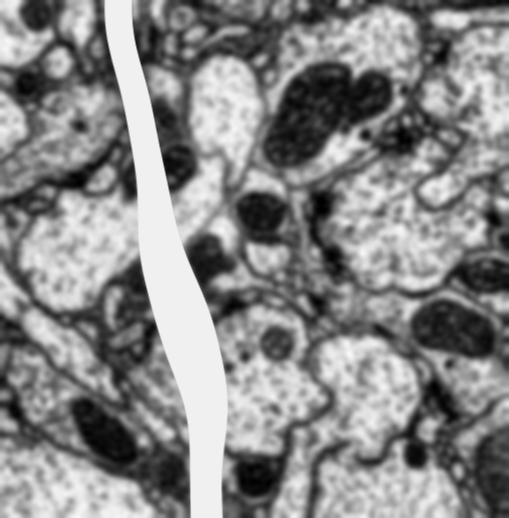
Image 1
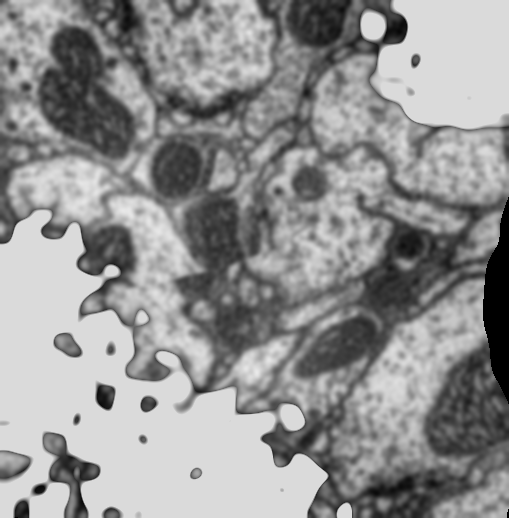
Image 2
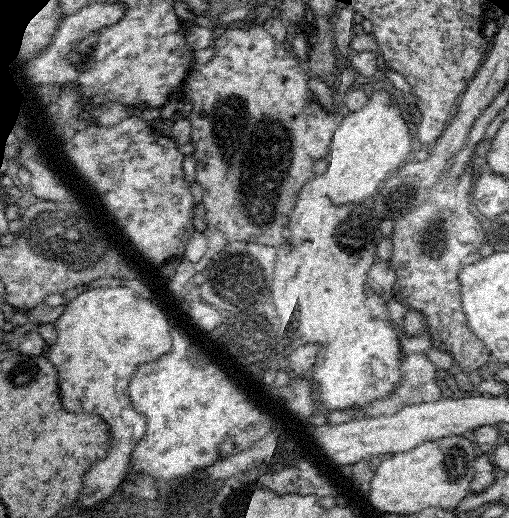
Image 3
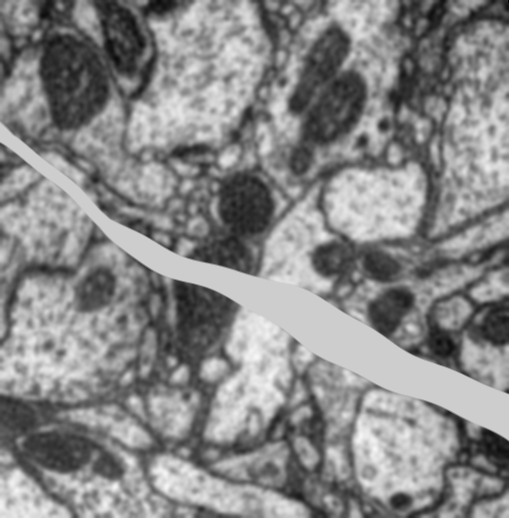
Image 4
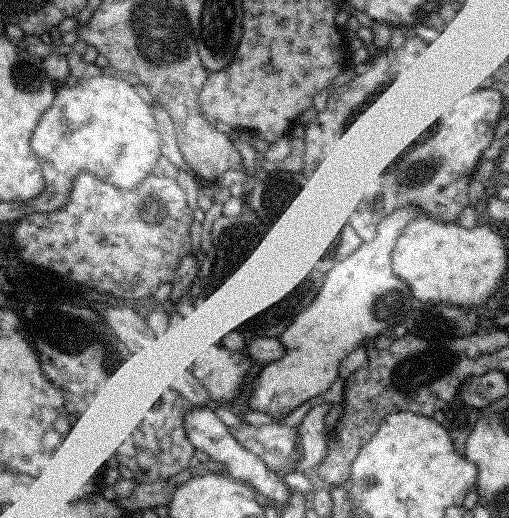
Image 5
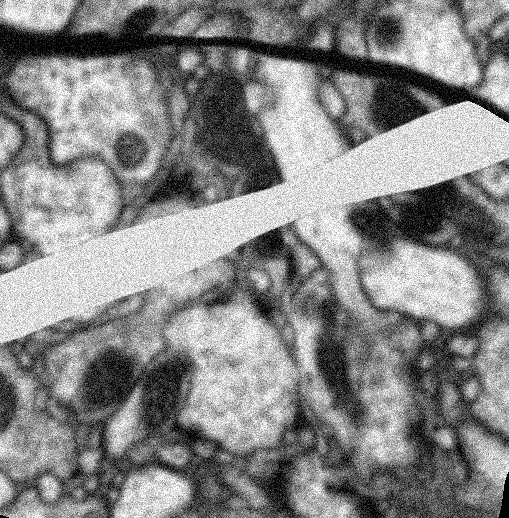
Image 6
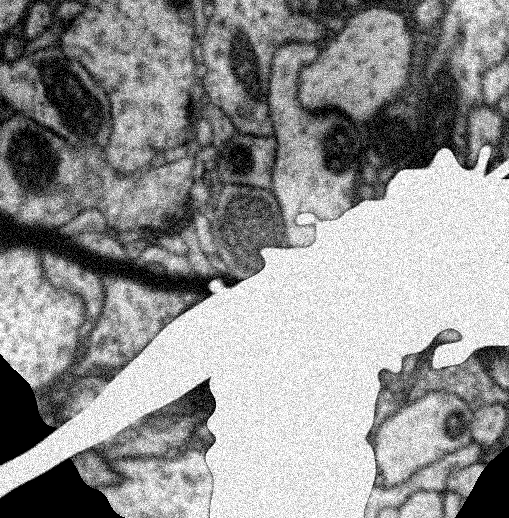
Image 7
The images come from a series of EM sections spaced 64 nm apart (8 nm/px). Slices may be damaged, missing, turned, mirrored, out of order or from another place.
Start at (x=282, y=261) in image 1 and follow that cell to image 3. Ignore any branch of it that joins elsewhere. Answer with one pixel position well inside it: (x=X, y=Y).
(x=207, y=319)

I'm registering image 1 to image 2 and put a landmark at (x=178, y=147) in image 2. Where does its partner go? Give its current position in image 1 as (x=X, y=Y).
(x=281, y=210)

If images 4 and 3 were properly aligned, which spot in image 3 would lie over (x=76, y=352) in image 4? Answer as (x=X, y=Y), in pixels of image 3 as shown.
(x=218, y=401)

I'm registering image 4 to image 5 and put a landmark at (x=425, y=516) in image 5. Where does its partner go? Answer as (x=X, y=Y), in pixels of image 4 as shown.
(x=428, y=481)

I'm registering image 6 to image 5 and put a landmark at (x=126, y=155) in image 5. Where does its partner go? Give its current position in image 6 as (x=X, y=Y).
(x=90, y=194)

